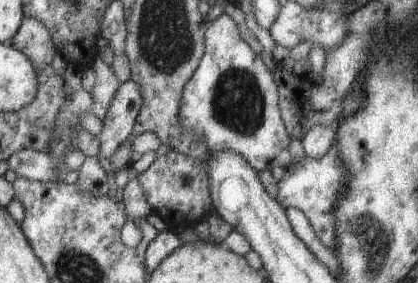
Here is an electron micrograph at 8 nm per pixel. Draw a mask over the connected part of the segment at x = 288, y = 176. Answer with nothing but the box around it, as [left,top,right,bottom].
[276,143,346,251]

